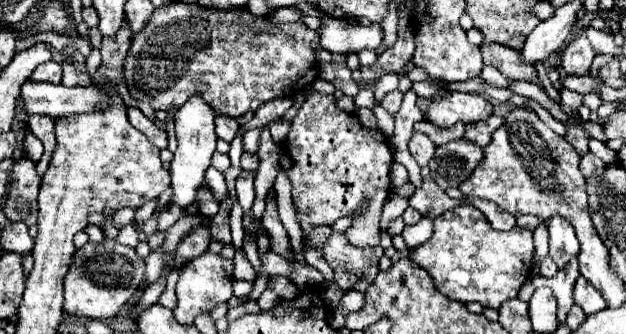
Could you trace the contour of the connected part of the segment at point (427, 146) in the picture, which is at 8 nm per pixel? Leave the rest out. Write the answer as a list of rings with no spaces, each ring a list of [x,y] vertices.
[[[412,133],[412,139],[408,141],[408,149],[412,153],[412,157],[418,161],[420,167],[426,167],[428,161],[434,157],[434,149],[436,145],[424,135],[424,133]]]

